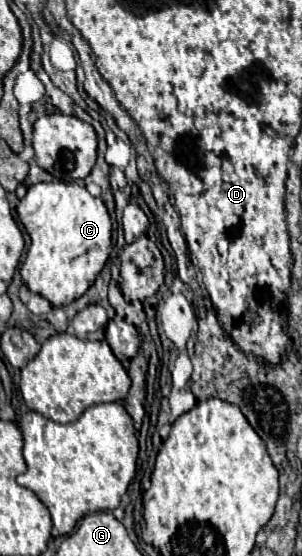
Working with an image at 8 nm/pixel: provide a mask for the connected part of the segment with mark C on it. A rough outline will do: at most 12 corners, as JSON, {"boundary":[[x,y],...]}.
{"boundary":[[37,183],[17,213],[21,277],[53,307],[79,299],[111,253],[85,185]]}

